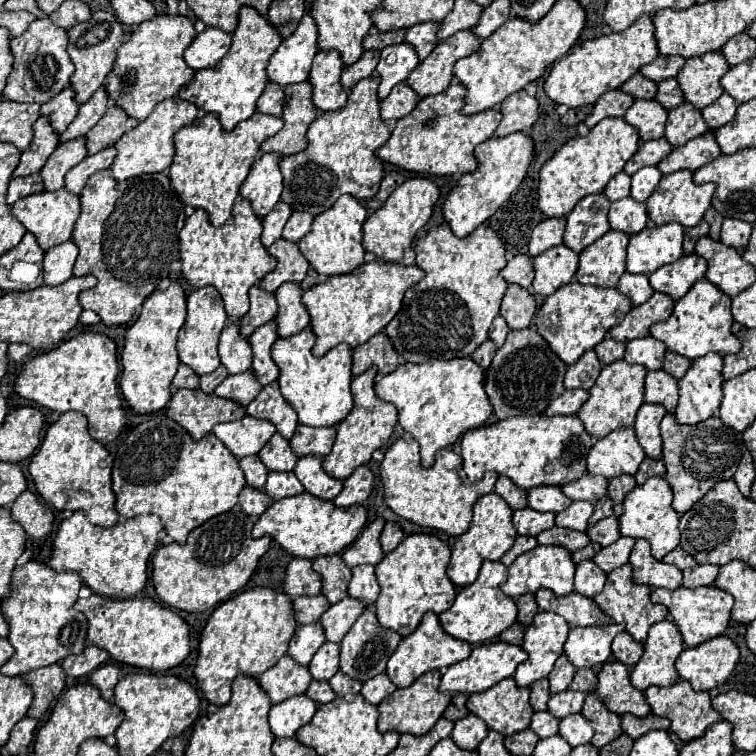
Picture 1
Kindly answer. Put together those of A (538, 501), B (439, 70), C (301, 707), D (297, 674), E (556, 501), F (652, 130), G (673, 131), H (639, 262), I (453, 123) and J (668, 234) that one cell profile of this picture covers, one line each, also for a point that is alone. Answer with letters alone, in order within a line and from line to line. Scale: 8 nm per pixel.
A E
B
C
D
F
G
H J
I

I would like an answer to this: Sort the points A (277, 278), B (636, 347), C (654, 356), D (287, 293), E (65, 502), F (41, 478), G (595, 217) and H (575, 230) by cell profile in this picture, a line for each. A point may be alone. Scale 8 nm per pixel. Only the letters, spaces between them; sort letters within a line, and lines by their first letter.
A
B C
D
E F
G H

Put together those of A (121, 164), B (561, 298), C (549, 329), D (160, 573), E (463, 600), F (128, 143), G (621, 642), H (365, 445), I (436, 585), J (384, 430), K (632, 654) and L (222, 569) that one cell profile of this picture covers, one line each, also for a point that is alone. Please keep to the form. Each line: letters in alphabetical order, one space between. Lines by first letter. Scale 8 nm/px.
A F
B C
D L
E
G K
H J
I

